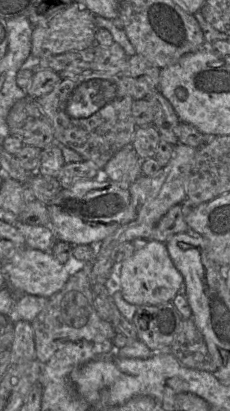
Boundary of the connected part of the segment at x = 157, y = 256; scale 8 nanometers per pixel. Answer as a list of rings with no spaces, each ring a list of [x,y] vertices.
[[[146,239],[134,240],[132,243],[137,245],[134,254],[120,264],[120,292],[123,298],[136,306],[171,302],[184,279],[174,266],[165,243]]]

